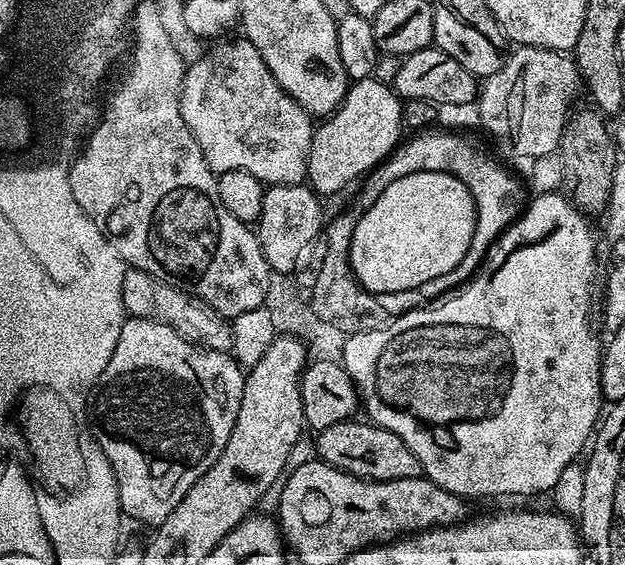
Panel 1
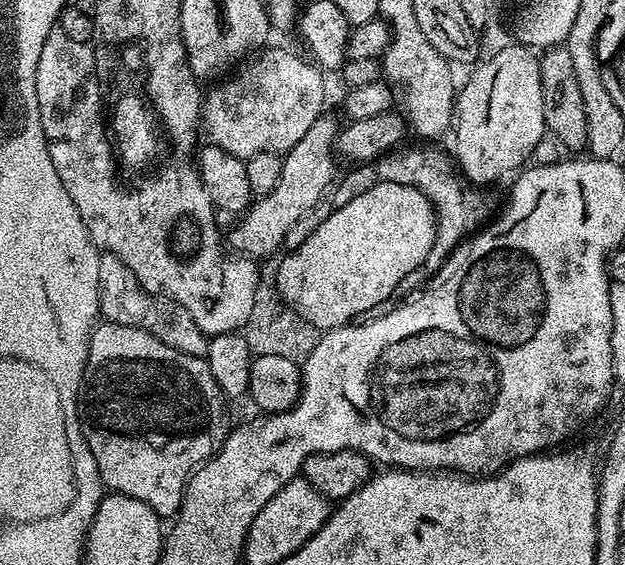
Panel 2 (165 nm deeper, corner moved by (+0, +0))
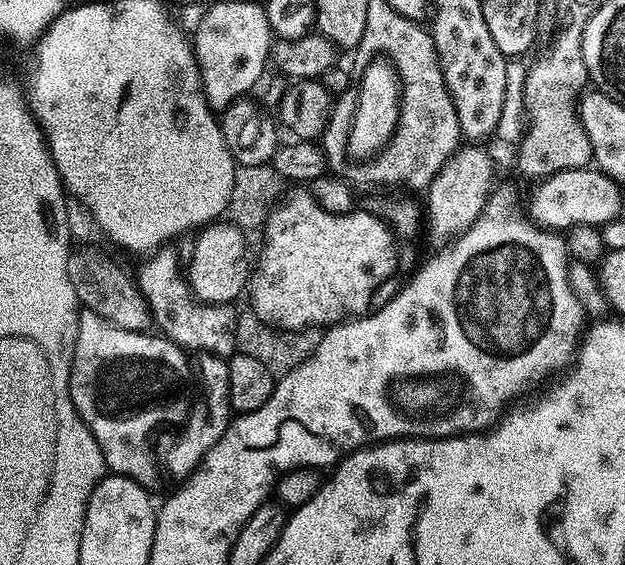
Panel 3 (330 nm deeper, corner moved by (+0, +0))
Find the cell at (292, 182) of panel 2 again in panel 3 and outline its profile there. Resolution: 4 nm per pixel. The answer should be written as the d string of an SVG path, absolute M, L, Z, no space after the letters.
M213 222L199 229L200 237L196 240L196 245L192 248L192 257L186 260L186 279L188 287L192 290L192 295L198 300L203 300L205 304L232 304L245 291L250 279L250 260L244 257L244 236L245 229L237 227L231 222Z

